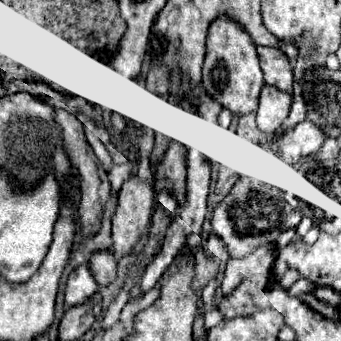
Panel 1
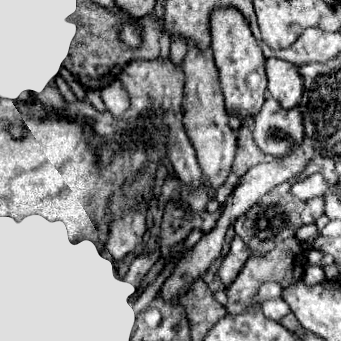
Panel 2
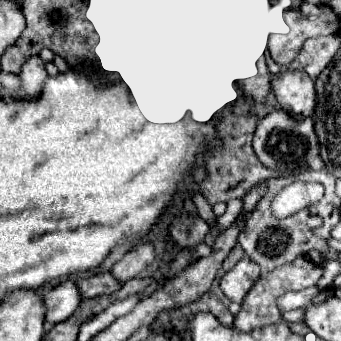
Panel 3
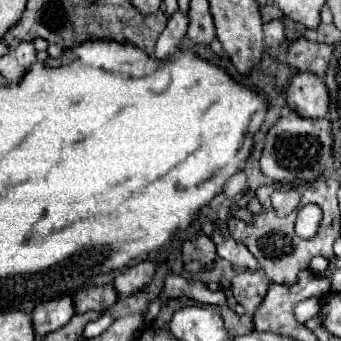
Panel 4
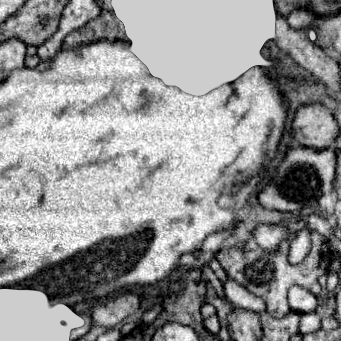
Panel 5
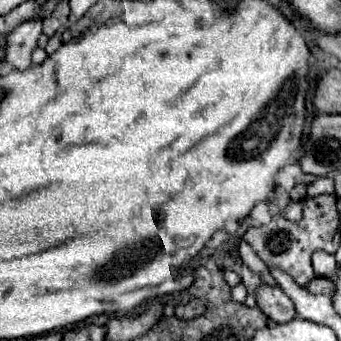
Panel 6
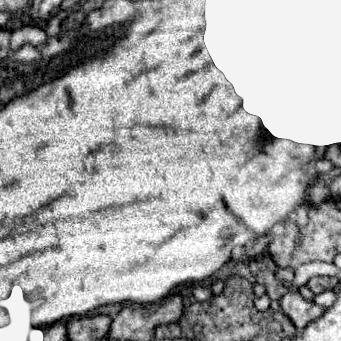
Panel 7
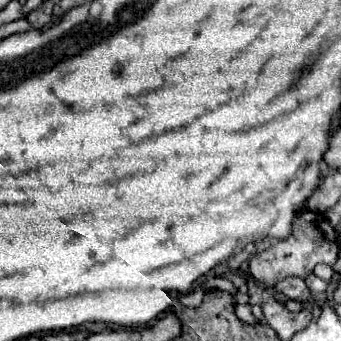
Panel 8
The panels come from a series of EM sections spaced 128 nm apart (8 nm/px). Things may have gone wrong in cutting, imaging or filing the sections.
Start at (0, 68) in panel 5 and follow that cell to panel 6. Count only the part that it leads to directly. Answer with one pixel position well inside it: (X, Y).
(23, 41)

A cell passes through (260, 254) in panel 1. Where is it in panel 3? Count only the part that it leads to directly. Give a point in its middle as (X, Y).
(260, 309)

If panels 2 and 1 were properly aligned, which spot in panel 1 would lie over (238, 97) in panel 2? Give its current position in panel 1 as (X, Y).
(237, 82)

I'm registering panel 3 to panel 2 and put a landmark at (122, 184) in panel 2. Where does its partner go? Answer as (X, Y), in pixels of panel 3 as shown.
(126, 193)

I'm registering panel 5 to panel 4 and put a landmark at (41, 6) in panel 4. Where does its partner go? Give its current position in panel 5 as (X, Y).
(37, 19)

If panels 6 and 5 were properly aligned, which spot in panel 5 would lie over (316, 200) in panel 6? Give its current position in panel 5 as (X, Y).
(301, 238)

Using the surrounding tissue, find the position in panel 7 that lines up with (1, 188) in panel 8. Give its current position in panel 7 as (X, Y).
(6, 183)

